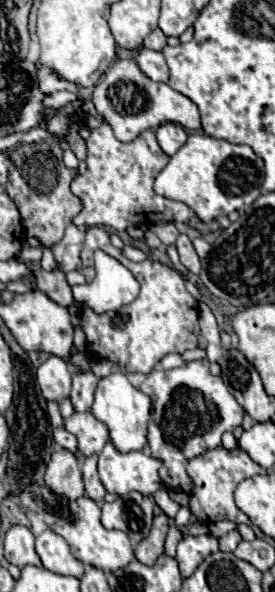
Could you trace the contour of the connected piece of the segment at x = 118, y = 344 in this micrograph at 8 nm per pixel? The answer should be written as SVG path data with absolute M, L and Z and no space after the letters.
M87 228L87 238L85 238L85 244L83 244L83 250L81 250L81 262L83 262L83 276L85 280L93 280L95 272L93 272L93 252L101 248L105 252L109 252L111 256L115 256L121 264L125 264L133 276L137 278L137 282L141 284L141 294L127 306L119 308L115 314L101 314L97 316L95 312L89 312L89 314L83 314L83 332L87 336L87 350L91 356L95 358L105 358L105 360L111 360L111 362L117 362L119 370L121 372L141 372L141 374L149 374L157 364L159 360L169 354L169 352L185 352L185 350L193 350L197 348L197 342L199 342L199 336L201 336L201 330L199 330L199 310L197 310L197 300L187 292L185 288L185 282L183 278L169 266L161 264L161 262L155 262L155 260L143 260L143 262L131 262L123 256L121 250L117 250L111 242L109 242L109 232L103 230L103 228Z

